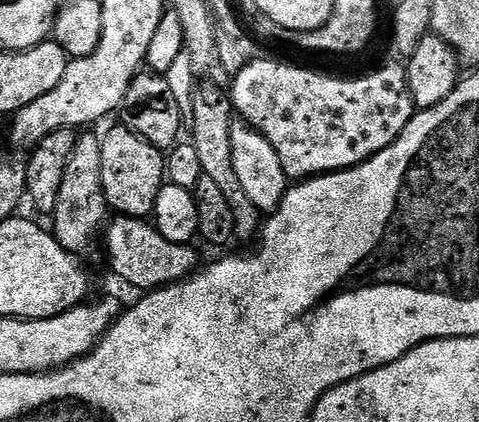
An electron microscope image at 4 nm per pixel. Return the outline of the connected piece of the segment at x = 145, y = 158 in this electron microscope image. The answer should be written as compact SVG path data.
M118 124L110 128L106 134L100 135L101 151L103 152L103 192L109 205L110 211L126 218L148 219L153 212L153 205L159 196L162 186L166 185L165 177L165 154L159 149L143 140L135 132L131 132L129 127Z

